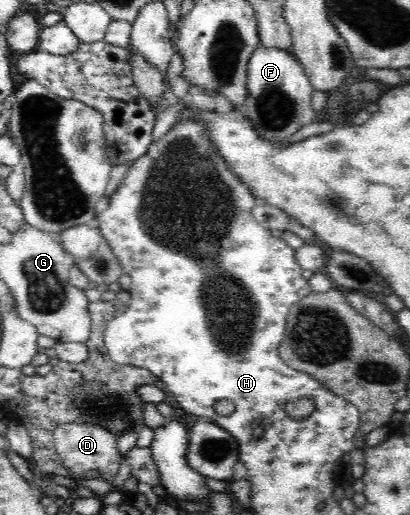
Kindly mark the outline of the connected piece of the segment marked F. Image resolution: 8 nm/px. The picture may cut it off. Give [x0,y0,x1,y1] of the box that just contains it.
[244,45,315,142]

